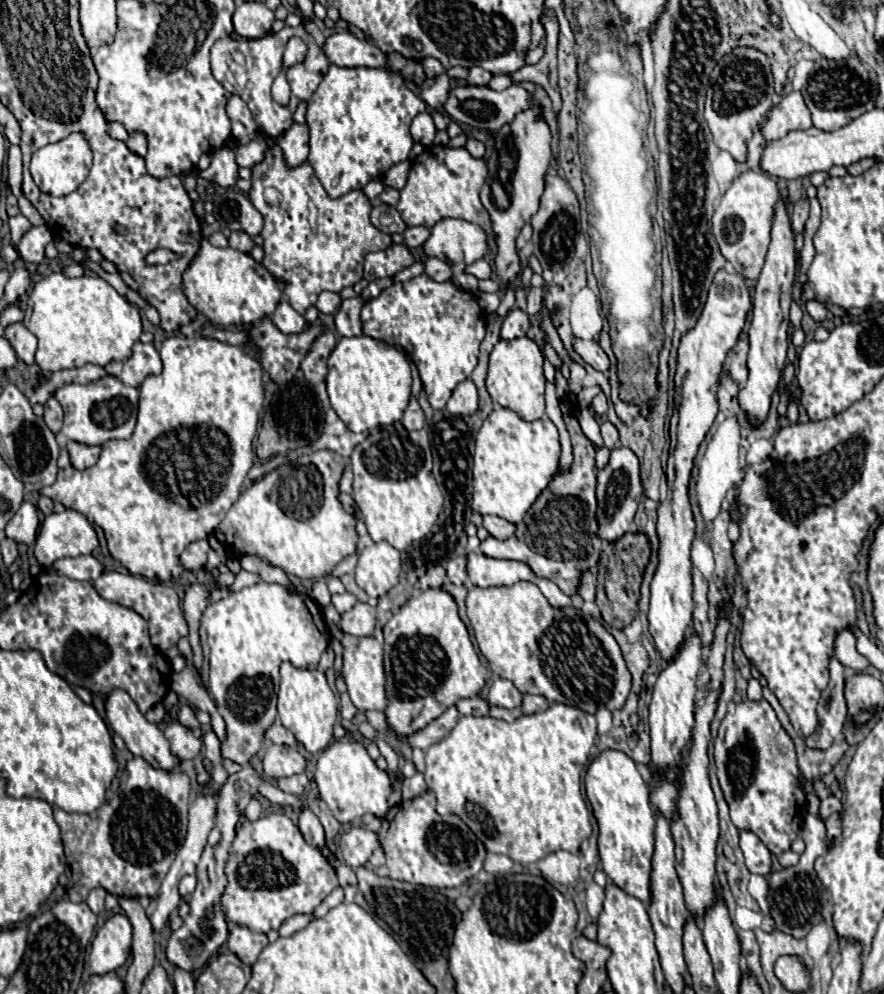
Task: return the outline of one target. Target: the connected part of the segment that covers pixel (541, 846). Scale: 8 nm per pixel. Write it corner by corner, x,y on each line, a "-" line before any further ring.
552,704
548,710
544,712
538,712
538,714
530,714
530,716
522,716
514,722
504,722
504,720
498,720
498,718
492,718
492,716
462,716
456,724
456,728
450,732
450,736
446,736
444,740
432,744
428,750
426,750
426,772
424,772
424,778
426,778
426,784
430,790
434,790
436,794
437,806
436,811
440,815
445,814
458,814
464,822
466,822
466,804
472,802
472,804
478,804
480,808
484,808
488,812
488,816
494,820
494,828
496,828
496,835
486,836
483,843
486,848
487,856
484,861
484,870
490,872
494,876
506,876
508,874
527,873
542,876
542,872
538,870
538,860
544,858
546,854
550,852
556,852
556,850
568,850
572,854
578,854
580,850
580,842
584,838
588,838
592,834
592,824
590,824
590,812
586,808
586,802
582,798
582,792
580,792
580,772
583,772
586,765
590,760
590,748
594,744
594,738
596,738
596,718
584,710
576,710
574,706
564,706
564,704

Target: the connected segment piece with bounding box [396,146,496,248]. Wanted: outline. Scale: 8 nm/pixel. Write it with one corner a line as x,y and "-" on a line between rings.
428,146
420,156
414,158
406,186
400,190
400,202
396,210
400,212
406,226
426,226
432,228
444,218
462,218
478,224
490,236
490,248
496,248
492,238
492,222
484,210
478,192
486,180
486,162
474,158
466,148
450,146

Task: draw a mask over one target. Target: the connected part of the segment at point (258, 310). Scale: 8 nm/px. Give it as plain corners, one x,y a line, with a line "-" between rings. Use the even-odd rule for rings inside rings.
208,240
200,242
196,258
188,264
182,274
182,290
188,302
204,314
214,326
248,326
264,316
270,316
282,298
284,284
274,280
274,276
250,254
226,248
216,248

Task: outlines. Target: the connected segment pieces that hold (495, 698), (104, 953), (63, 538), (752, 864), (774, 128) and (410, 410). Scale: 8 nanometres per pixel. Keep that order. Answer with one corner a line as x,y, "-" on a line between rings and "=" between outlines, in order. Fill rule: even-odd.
498,678
488,692
488,702
492,706
500,706
500,708
516,708
522,704
522,694
520,690
504,678
=
112,914
98,928
90,950
90,974
108,974
118,970
130,956
132,926
124,914
=
64,510
62,514
50,514
44,518
34,556
40,566
48,568
54,560
66,556
92,554
98,548
98,536
94,526
76,510
=
742,830
740,832
740,850
744,852
744,860
746,860
746,868
754,874
760,876
768,876
770,868
772,868
772,854
770,850
760,842
760,838
756,838
756,834
752,834
750,830
=
790,92
768,110
760,132
766,140
776,140
786,136
790,130
808,130
808,128
812,128
812,120
804,104
804,98
800,92
=
410,398
410,404
406,406
404,416
402,416
402,424
406,430
420,430
424,426
424,412
418,406
416,398

